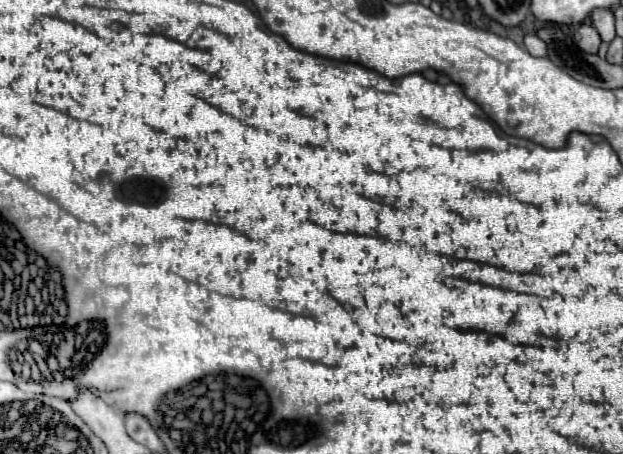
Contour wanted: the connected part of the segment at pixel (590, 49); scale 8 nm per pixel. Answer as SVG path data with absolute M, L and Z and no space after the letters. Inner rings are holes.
M582 23L574 35L576 35L576 45L578 45L584 53L598 53L598 47L600 47L602 41L600 41L598 31L596 31L592 25Z

